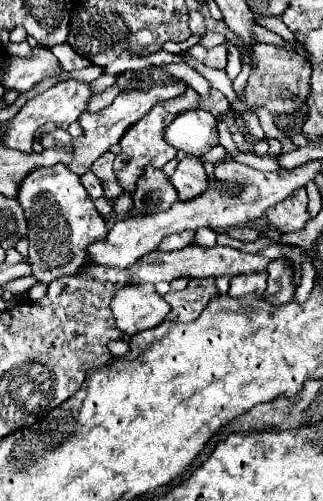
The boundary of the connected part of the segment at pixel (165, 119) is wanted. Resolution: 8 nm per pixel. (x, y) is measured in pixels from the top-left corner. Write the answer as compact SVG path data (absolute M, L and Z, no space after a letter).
M186 87L184 95L178 95L176 99L168 99L164 103L156 103L156 107L152 107L152 111L148 111L148 115L144 115L144 119L140 119L136 123L136 127L130 127L128 129L128 135L124 135L124 139L120 139L120 147L122 151L116 155L114 159L114 173L124 189L124 197L120 197L116 203L114 203L114 213L110 219L116 219L116 217L122 217L126 215L130 209L132 209L132 197L128 193L134 191L134 183L136 179L142 175L142 171L148 167L148 165L154 165L154 167L164 167L170 159L176 157L176 149L164 141L164 129L168 127L168 123L182 111L186 109L196 109L198 107L198 99L200 95L192 89L192 87Z

